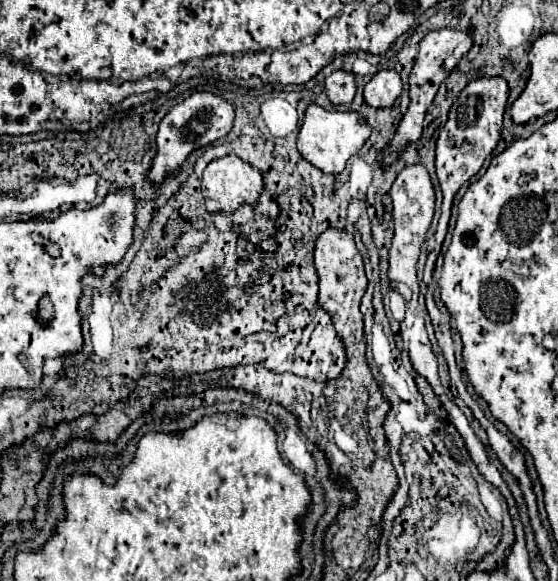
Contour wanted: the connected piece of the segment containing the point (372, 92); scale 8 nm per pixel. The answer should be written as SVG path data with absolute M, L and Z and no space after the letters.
M381 70L365 84L363 90L365 102L373 108L393 106L399 94L401 94L401 78L395 70Z

